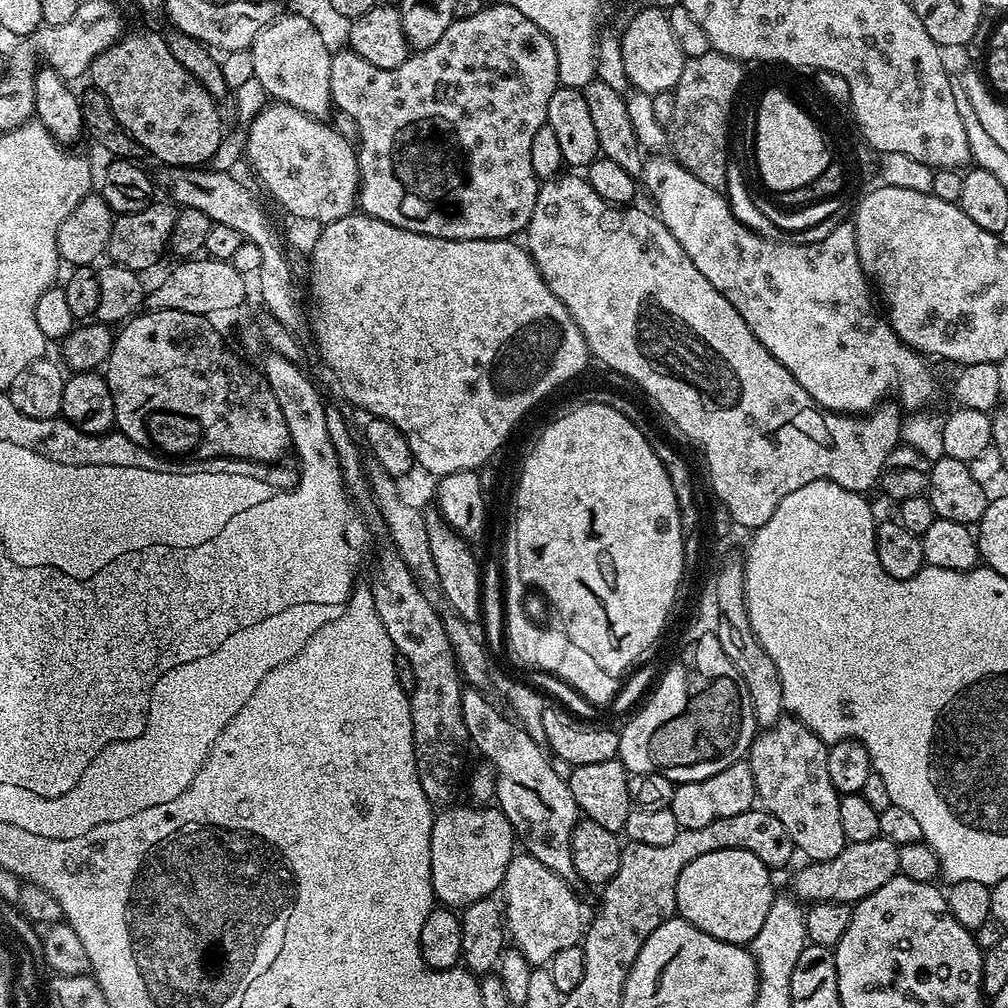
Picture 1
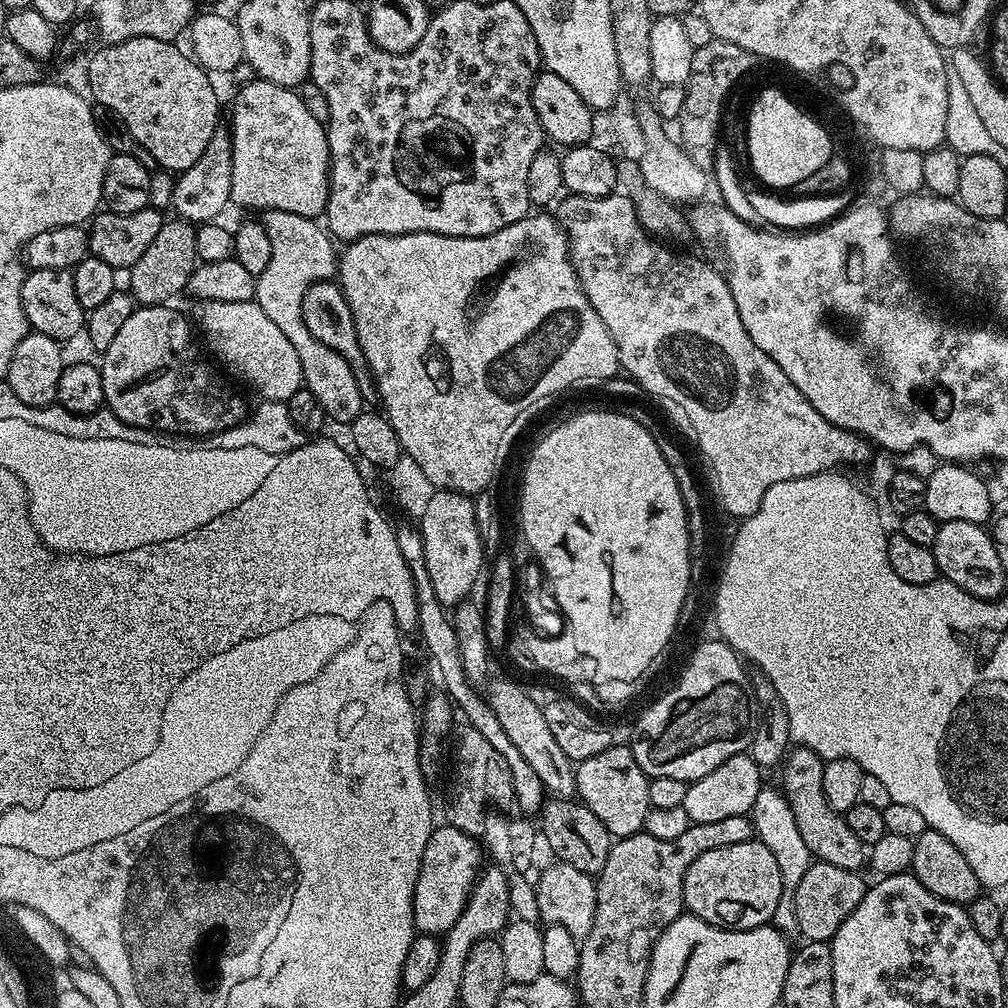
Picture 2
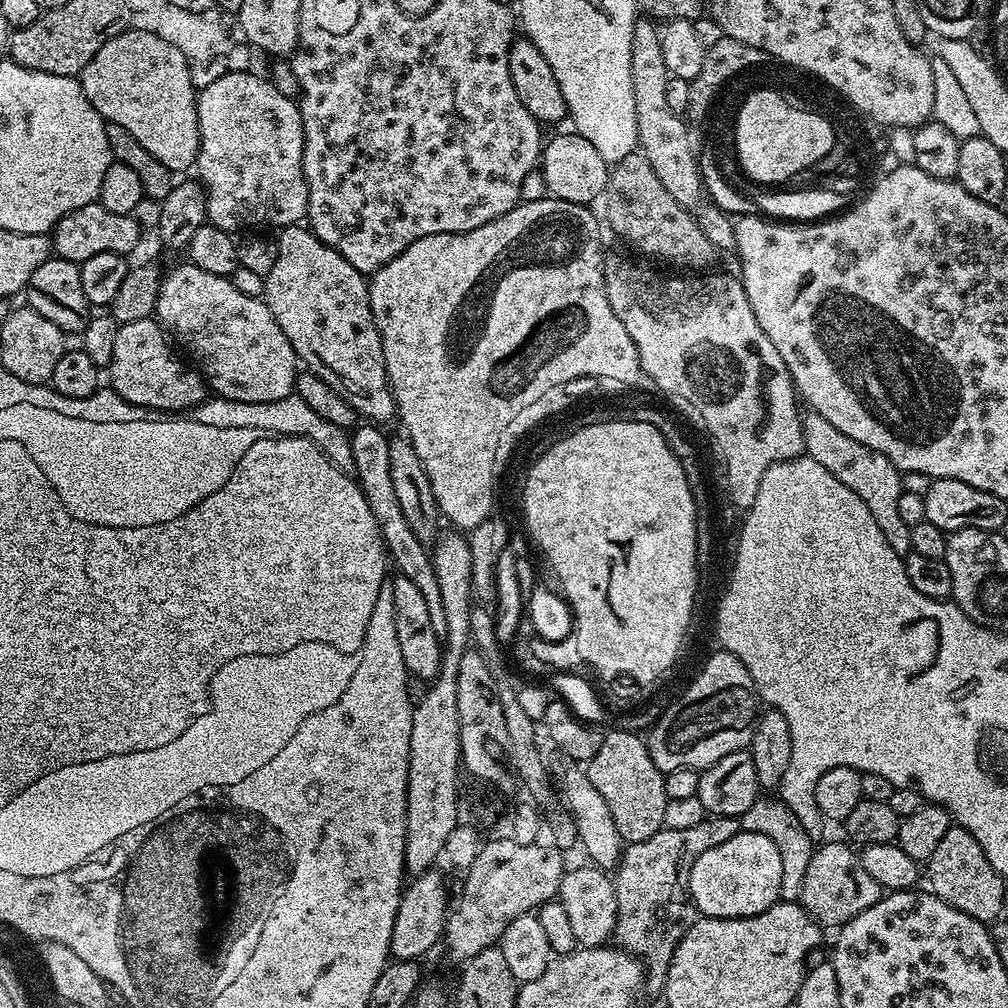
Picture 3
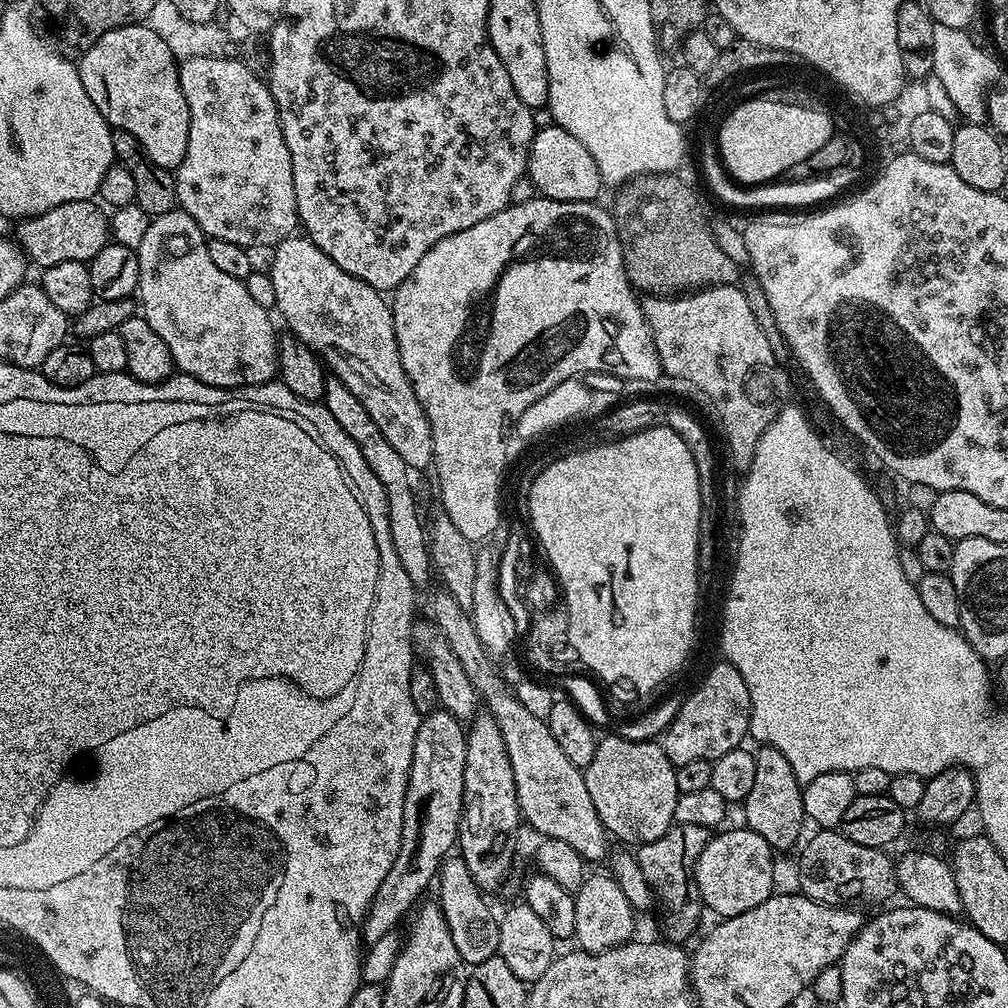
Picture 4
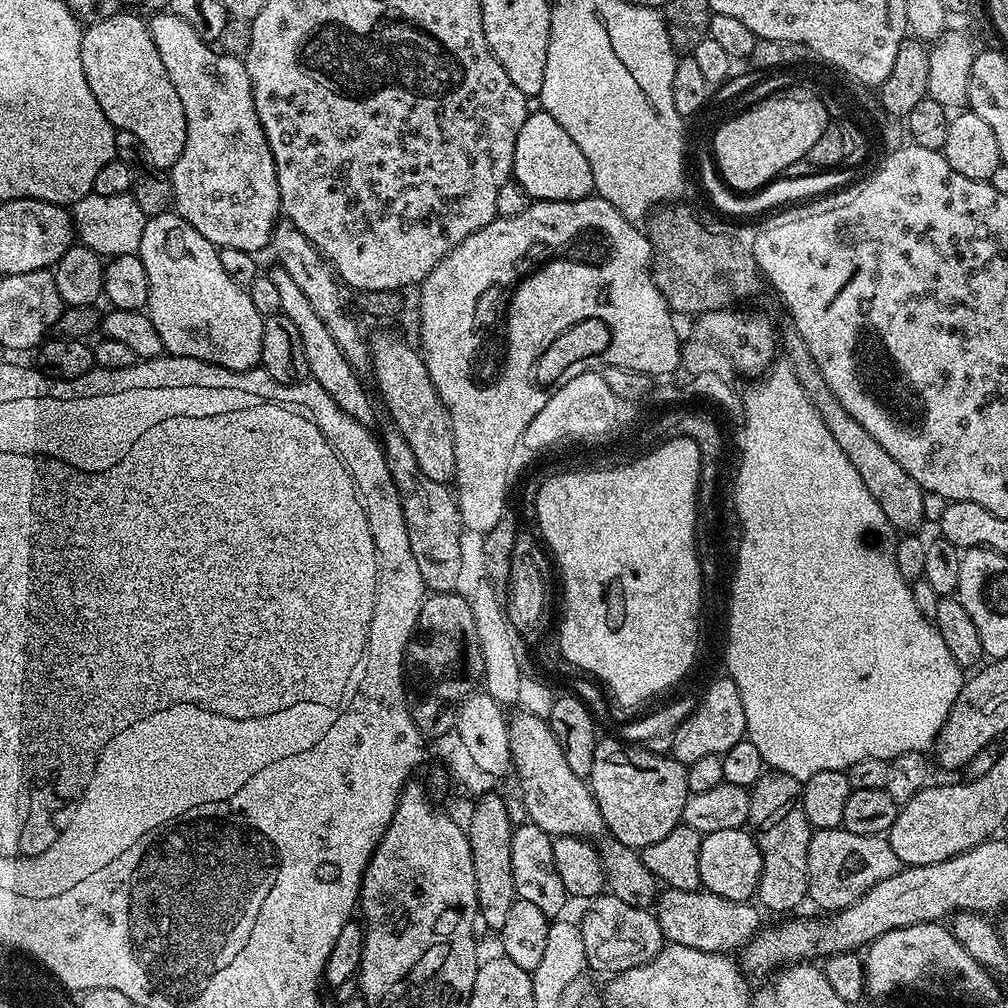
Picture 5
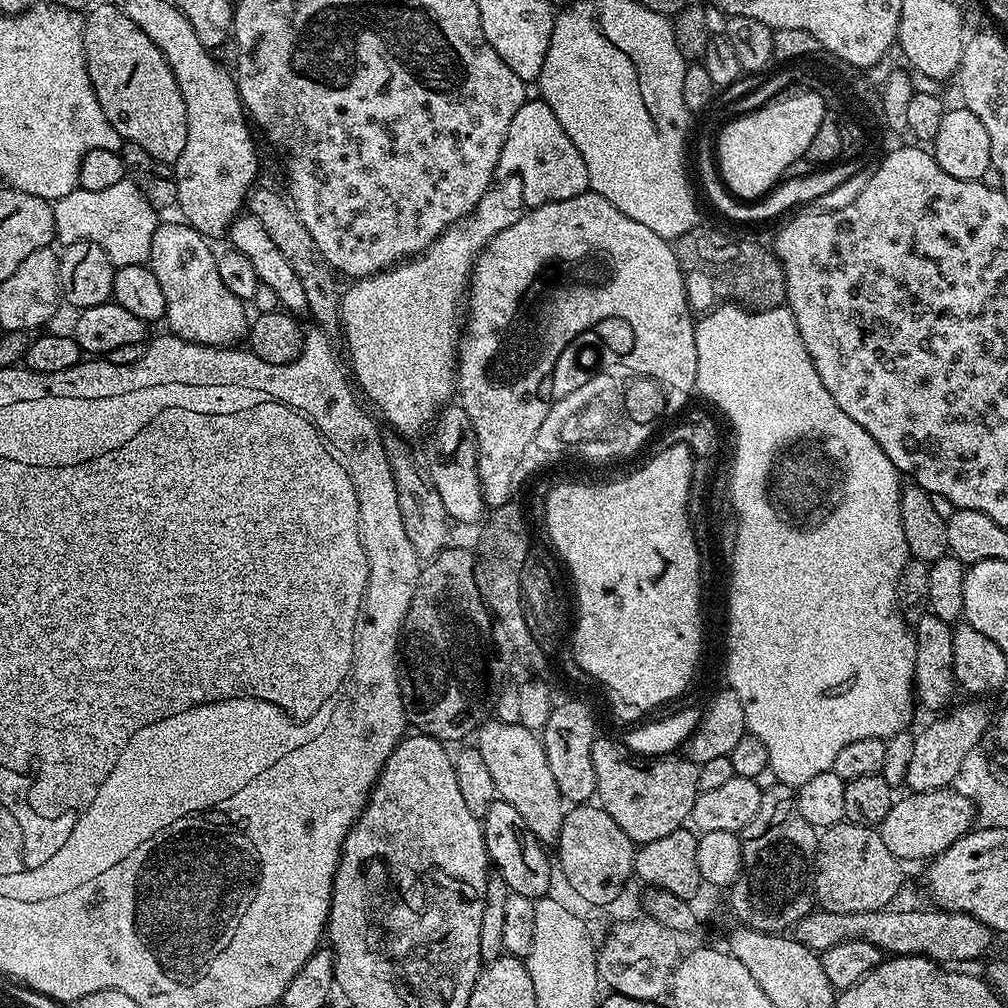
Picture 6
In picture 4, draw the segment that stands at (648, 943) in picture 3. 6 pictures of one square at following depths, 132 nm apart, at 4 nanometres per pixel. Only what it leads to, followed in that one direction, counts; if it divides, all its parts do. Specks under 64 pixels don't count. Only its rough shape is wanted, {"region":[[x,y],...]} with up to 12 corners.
{"region":[[673,823],[635,849],[665,941],[700,920],[696,863],[707,828]]}

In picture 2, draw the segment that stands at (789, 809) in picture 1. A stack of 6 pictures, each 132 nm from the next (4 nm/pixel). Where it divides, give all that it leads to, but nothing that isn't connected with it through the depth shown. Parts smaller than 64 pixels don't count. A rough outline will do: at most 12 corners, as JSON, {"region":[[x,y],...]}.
{"region":[[803,746],[783,794],[813,857],[860,872],[866,846],[822,794],[825,761]]}

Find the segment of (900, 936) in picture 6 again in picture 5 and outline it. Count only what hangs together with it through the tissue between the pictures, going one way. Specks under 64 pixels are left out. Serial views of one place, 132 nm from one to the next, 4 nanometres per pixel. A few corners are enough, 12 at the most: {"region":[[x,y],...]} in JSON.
{"region":[[665,887],[665,941],[732,954],[760,931],[755,903]]}

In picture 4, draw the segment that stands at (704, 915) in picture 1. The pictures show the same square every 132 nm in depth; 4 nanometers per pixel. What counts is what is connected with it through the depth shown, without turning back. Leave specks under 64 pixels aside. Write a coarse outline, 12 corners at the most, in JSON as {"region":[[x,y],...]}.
{"region":[[717,831],[696,863],[703,907],[727,918],[774,894],[774,850]]}

